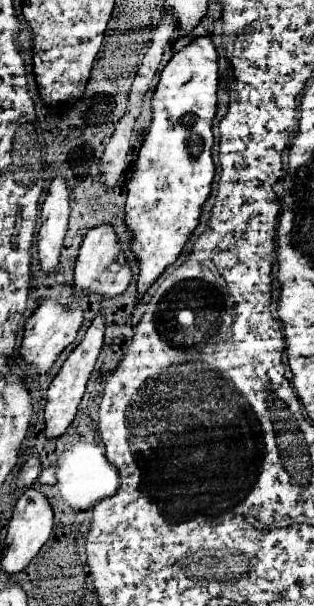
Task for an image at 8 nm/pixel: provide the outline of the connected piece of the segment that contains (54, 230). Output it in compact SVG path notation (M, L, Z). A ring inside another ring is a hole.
M59 173L41 205L41 227L37 233L37 249L43 271L53 271L59 263L59 251L63 247L63 239L67 233L67 217L69 217L69 191L65 185L65 177Z

